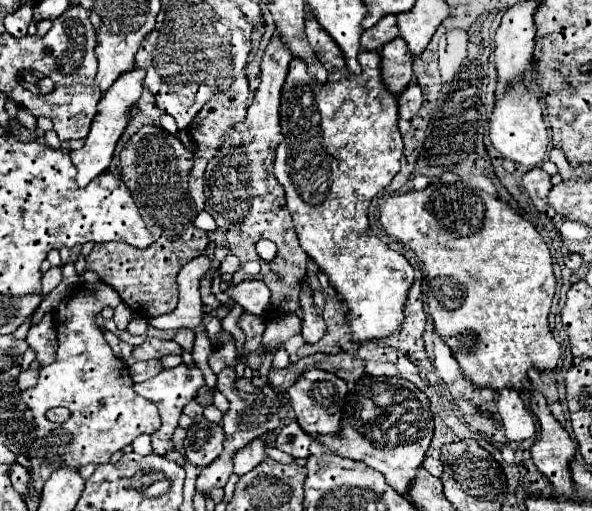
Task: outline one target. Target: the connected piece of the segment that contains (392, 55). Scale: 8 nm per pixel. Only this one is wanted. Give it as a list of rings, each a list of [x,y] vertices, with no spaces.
[[[395,38],[393,42],[385,44],[381,48],[381,80],[387,86],[387,90],[399,98],[403,90],[409,86],[413,72],[411,72],[411,54],[405,46],[403,38]]]

